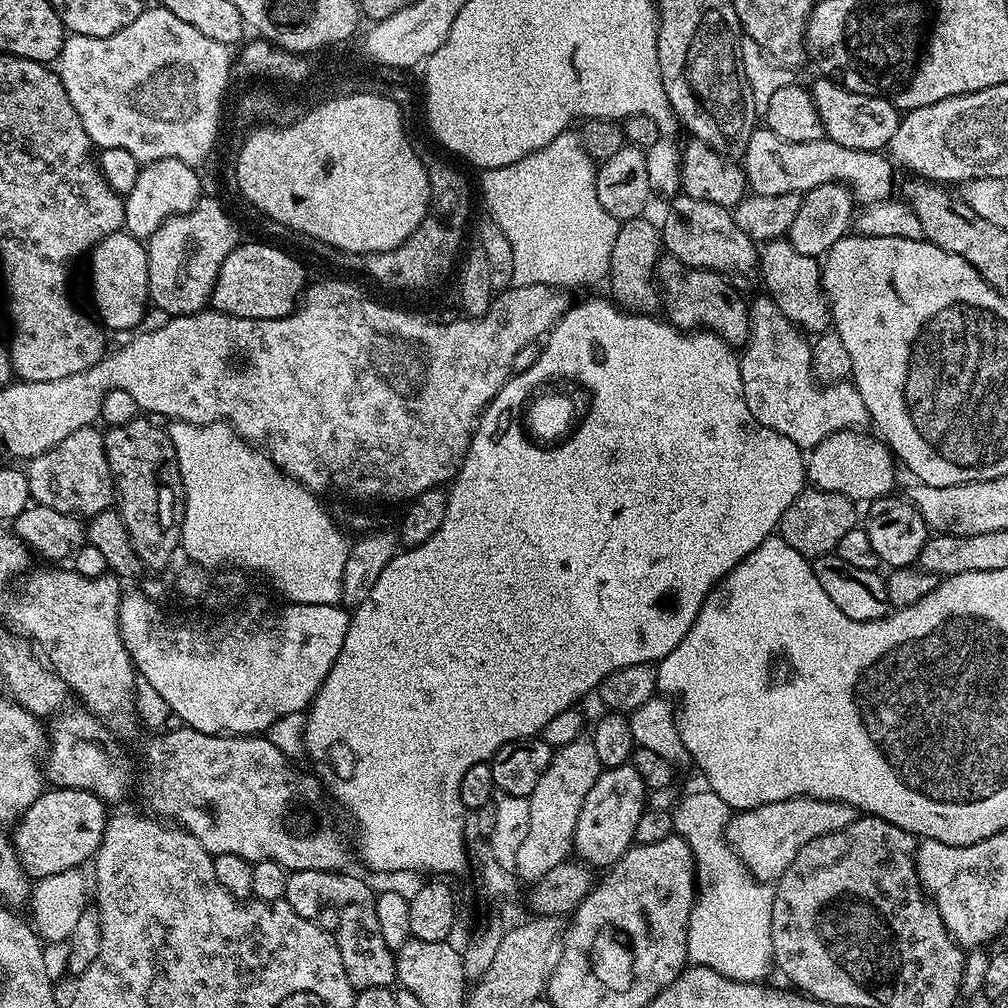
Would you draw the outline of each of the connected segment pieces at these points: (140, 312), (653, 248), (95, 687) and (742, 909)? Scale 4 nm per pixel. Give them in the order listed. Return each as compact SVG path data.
M121 230L102 238L90 253L92 259L92 304L105 329L128 332L139 329L150 307L148 299L148 250L145 241Z
M643 215L625 220L618 230L618 238L614 238L614 250L610 250L608 259L607 283L612 283L611 299L623 311L652 314L661 303L658 285L654 279L656 262L662 255L662 232Z
M48 566L46 570L33 569L23 577L22 583L20 593L8 604L7 627L34 642L48 667L68 683L75 695L76 692L80 695L79 703L95 714L106 728L118 734L130 731L138 722L134 694L138 673L120 633L121 577L105 574L83 578L72 568L66 570L64 566Z
M709 788L692 792L673 809L672 830L692 848L696 860L698 895L688 919L688 959L695 967L709 968L731 980L741 980L747 984L765 979L768 967L773 967L772 943L770 942L770 922L774 910L774 888L771 883L755 880L738 854L728 844L727 828L732 817L732 809Z

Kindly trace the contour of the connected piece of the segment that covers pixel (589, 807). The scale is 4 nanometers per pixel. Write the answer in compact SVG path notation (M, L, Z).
M631 762L601 771L598 782L594 782L590 794L586 794L586 802L582 802L582 814L578 814L578 826L572 839L575 855L585 865L607 870L633 847L634 829L638 827L638 818L642 818L646 807L644 795L646 789L642 774L638 774Z

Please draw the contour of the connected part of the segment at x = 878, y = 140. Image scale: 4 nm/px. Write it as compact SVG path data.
M831 78L820 79L824 80L810 84L810 91L818 118L822 118L825 137L854 150L878 152L887 149L890 138L894 138L894 130L898 130L900 125L901 109L881 96L858 94L846 90L844 85L837 84Z

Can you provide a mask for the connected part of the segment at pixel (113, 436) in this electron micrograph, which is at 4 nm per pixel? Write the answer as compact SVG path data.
M137 418L117 428L108 428L103 433L104 449L108 459L108 469L112 475L114 504L118 509L122 522L132 539L134 550L138 554L141 565L145 569L165 571L171 562L171 555L180 546L180 527L184 517L184 487L178 470L178 462L174 454L174 446L170 442L167 431L159 428L148 418Z

